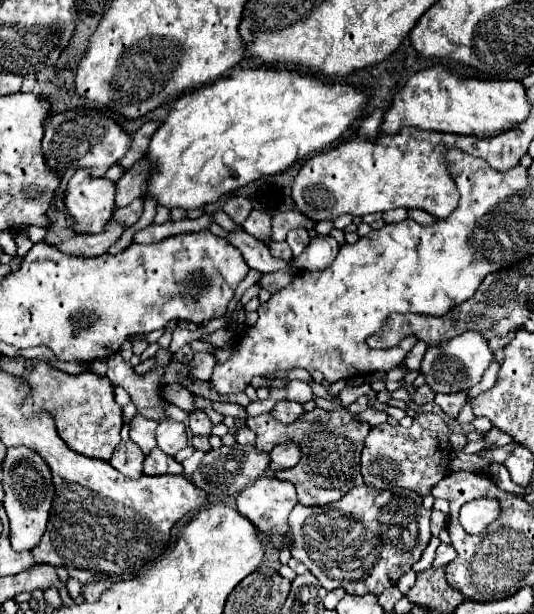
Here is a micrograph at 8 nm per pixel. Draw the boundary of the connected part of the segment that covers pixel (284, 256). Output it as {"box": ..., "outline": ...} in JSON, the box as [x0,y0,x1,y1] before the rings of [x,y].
{"box":[269,242,293,260],"outline":[[[271,242],[269,244],[269,250],[275,258],[281,258],[281,260],[291,260],[293,254],[291,254],[291,248],[287,242]]]}

